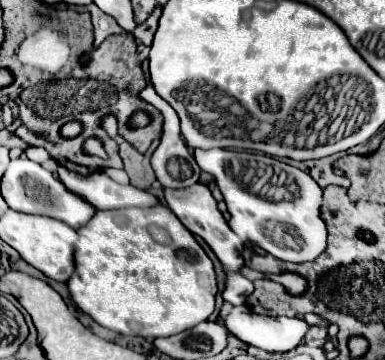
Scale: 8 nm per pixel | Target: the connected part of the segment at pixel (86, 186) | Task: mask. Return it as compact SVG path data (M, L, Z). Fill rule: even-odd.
M59 166L59 178L61 182L77 194L83 194L87 202L91 202L97 210L113 210L113 208L151 208L155 204L159 204L157 196L153 196L147 190L139 190L135 186L121 186L117 182L113 182L111 178L107 178L101 172L93 172L93 174L77 174L67 170L65 166Z

